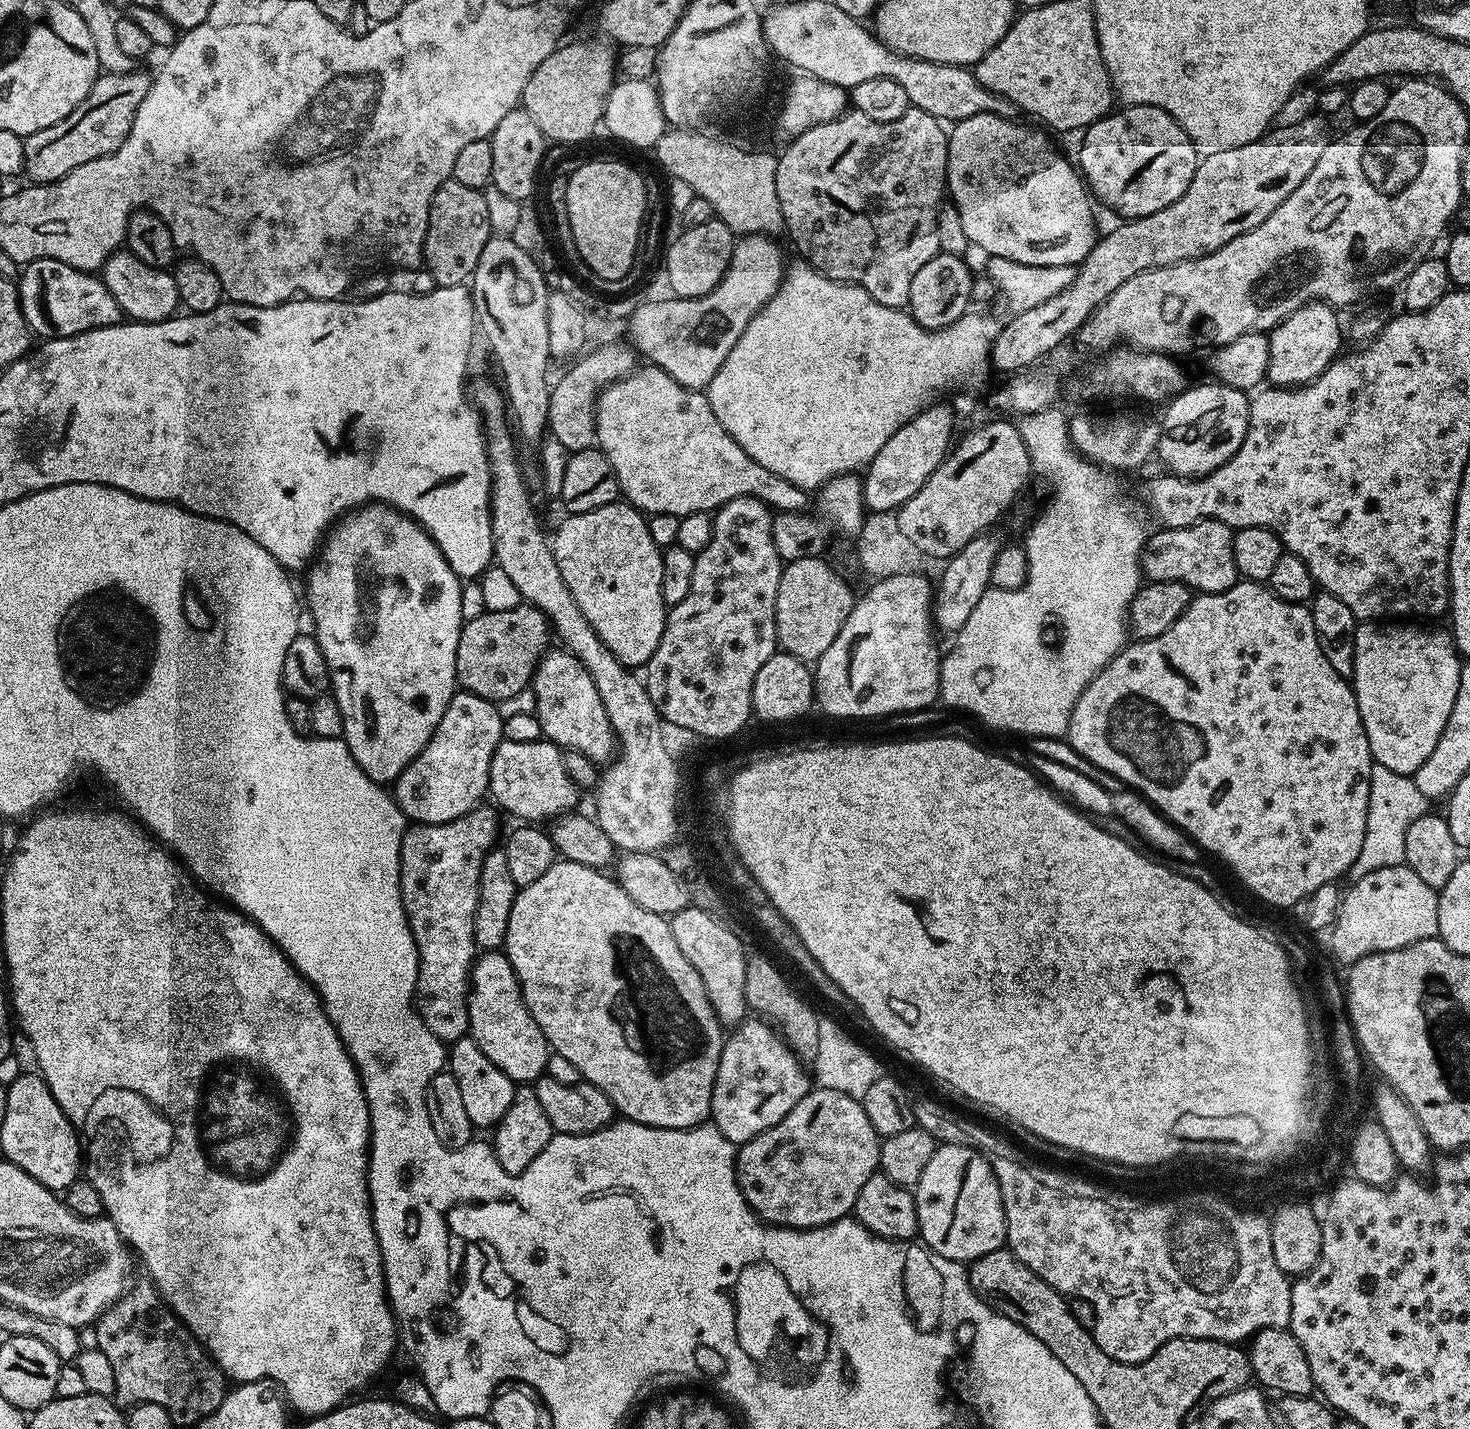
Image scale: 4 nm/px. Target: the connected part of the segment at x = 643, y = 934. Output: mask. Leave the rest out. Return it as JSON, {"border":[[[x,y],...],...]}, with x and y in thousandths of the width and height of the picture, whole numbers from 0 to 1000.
{"border":[[[381,600],[366,617],[353,622],[351,625],[350,637],[347,637],[347,648],[344,648],[344,659],[341,664],[346,672],[350,676],[351,683],[354,686],[354,691],[356,694],[356,700],[369,724],[373,728],[373,734],[378,738],[386,741],[390,746],[393,746],[395,754],[399,758],[407,760],[415,768],[417,776],[424,783],[431,784],[446,789],[472,789],[482,783],[484,777],[484,763],[486,754],[488,752],[488,743],[491,740],[491,735],[494,727],[493,717],[486,710],[486,704],[483,704],[483,698],[480,690],[478,690],[478,684],[467,668],[461,665],[461,659],[459,659],[456,646],[448,640],[442,640],[442,637],[437,637],[434,631],[431,631],[419,618],[416,612],[410,610],[396,606],[393,603]]]}

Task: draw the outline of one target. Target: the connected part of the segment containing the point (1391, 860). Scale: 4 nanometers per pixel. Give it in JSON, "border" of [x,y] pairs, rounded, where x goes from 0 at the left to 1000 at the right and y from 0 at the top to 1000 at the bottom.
{"border":[[[934,534],[932,539],[932,561],[929,567],[929,586],[927,586],[927,595],[924,595],[924,600],[921,600],[921,606],[916,612],[916,615],[922,617],[929,614],[929,612],[935,612],[935,609],[954,605],[956,581],[959,581],[959,575],[965,575],[965,572],[972,570],[971,564],[973,559],[965,553],[961,543],[954,543]]]}

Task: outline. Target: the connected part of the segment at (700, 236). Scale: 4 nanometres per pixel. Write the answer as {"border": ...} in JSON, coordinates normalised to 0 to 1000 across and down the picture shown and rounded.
{"border":[[[483,153],[465,160],[466,162],[454,174],[452,188],[454,190],[454,199],[458,208],[471,209],[483,206],[491,197],[497,186],[499,171],[499,163],[488,153]]]}

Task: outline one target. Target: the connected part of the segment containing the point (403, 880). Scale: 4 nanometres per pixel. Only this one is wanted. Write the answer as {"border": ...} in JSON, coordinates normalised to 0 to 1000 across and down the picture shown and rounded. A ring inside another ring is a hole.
{"border":[[[329,565],[321,565],[314,572],[309,572],[306,575],[281,576],[275,582],[272,593],[272,628],[286,668],[286,681],[283,685],[282,700],[283,709],[287,712],[290,721],[293,721],[293,724],[295,724],[295,726],[298,726],[303,732],[307,732],[309,728],[318,724],[320,681],[325,666],[322,656],[322,640],[325,637],[328,603],[338,590],[337,584],[340,582],[338,566]]]}

